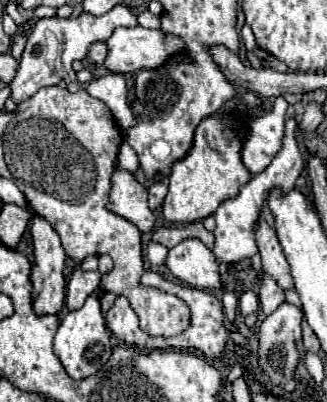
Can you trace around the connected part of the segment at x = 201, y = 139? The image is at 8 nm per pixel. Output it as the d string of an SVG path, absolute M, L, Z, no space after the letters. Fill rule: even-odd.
M229 112L205 118L193 138L191 150L173 164L169 174L169 192L163 202L163 216L175 224L189 224L205 220L215 214L217 206L239 194L239 188L251 180L251 174L241 166L241 122L233 120Z

